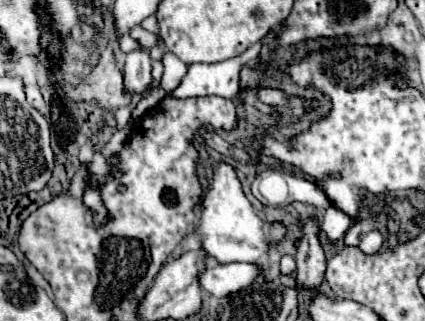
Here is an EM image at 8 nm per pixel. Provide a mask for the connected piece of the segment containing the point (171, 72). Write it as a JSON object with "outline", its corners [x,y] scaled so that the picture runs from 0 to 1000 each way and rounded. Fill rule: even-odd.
{"outline":[[[395,156],[381,174],[381,199],[386,199],[386,237],[381,237],[376,274],[386,287],[400,287],[424,262],[428,237],[438,231],[438,199],[424,181],[414,181],[414,168],[405,168]]]}

